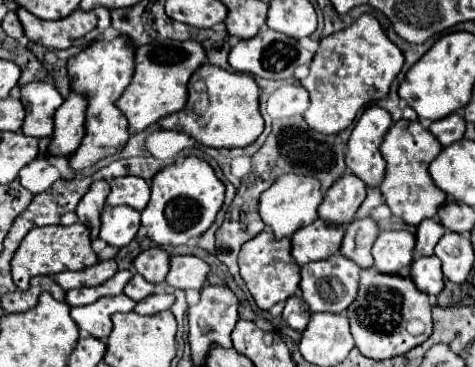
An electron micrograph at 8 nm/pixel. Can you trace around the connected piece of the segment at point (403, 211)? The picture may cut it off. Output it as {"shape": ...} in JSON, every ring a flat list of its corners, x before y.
{"shape":[[397,121,385,135,381,153,387,161,385,179,379,185,385,203,389,205,393,217,403,219,407,225,419,225,423,219,435,217,437,209,445,203,445,193,435,187,427,167,441,153,441,143,427,131,419,121]]}

